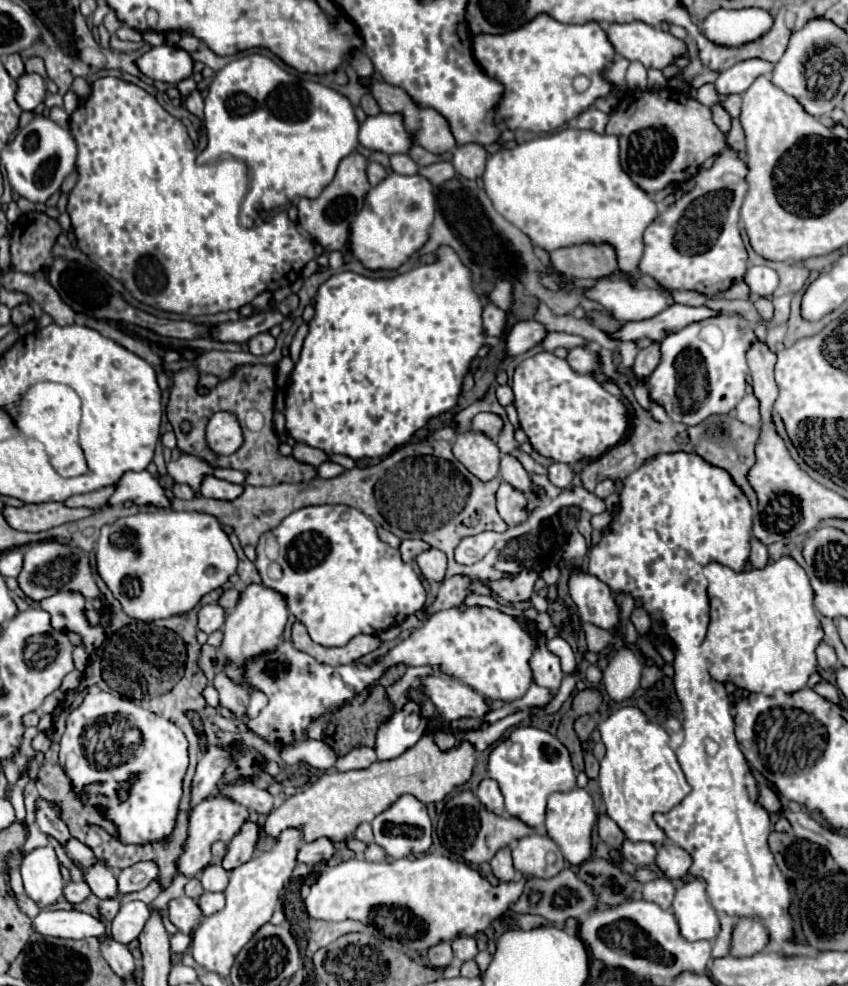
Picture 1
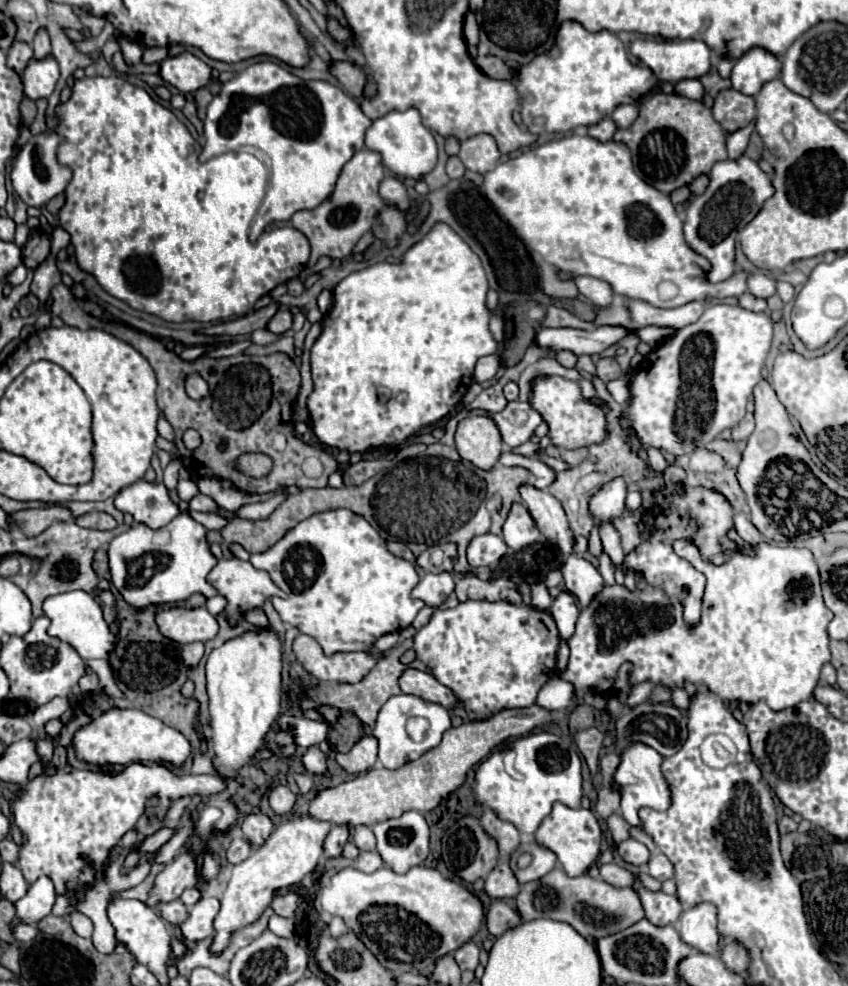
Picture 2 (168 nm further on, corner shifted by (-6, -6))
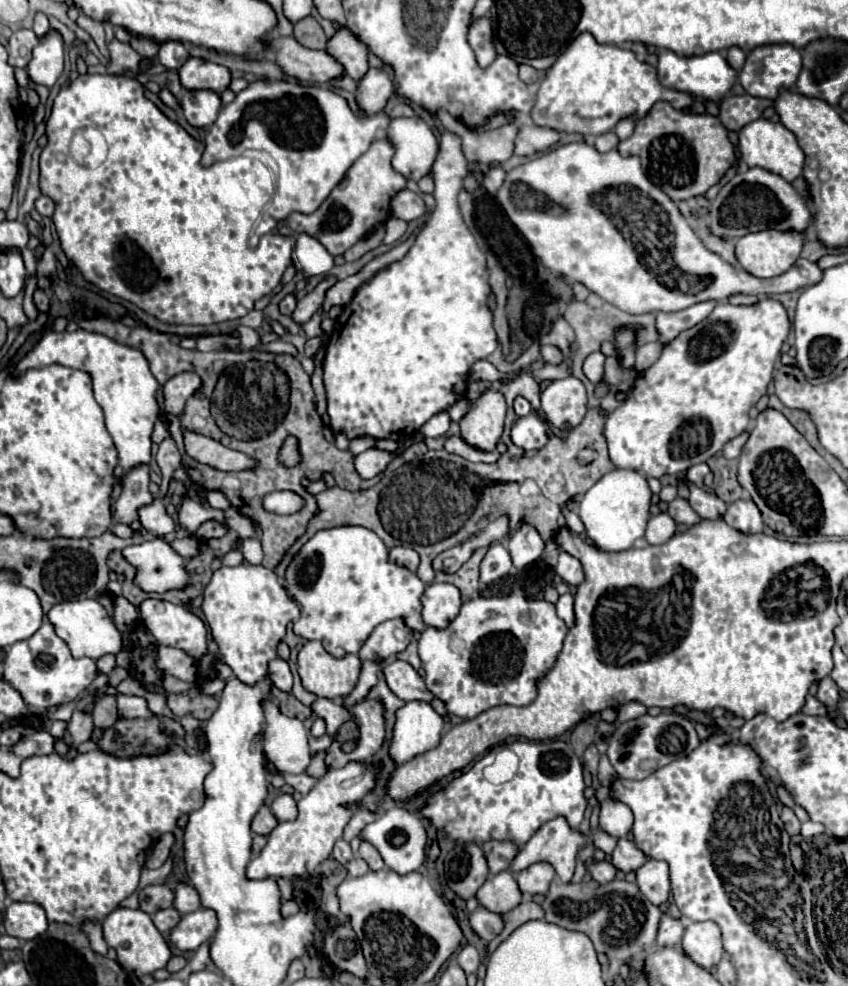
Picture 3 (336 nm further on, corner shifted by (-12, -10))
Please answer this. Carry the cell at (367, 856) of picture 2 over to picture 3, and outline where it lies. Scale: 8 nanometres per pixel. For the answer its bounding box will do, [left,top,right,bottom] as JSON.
[346,858,370,876]

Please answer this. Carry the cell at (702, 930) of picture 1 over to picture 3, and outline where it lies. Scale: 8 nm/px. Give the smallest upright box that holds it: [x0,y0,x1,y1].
[682,922,724,970]

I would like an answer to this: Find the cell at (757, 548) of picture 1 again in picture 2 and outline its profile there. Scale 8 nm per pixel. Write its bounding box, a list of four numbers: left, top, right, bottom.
[734,514,762,546]

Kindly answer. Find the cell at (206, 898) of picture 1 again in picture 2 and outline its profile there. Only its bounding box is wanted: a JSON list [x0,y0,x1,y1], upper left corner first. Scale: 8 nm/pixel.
[180,898,220,942]

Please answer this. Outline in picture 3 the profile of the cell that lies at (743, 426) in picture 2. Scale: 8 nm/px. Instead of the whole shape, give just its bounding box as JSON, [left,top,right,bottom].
[722,432,748,458]

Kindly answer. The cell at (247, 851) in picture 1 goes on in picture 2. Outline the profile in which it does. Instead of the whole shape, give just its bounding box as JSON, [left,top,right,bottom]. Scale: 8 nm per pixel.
[242,814,274,848]

